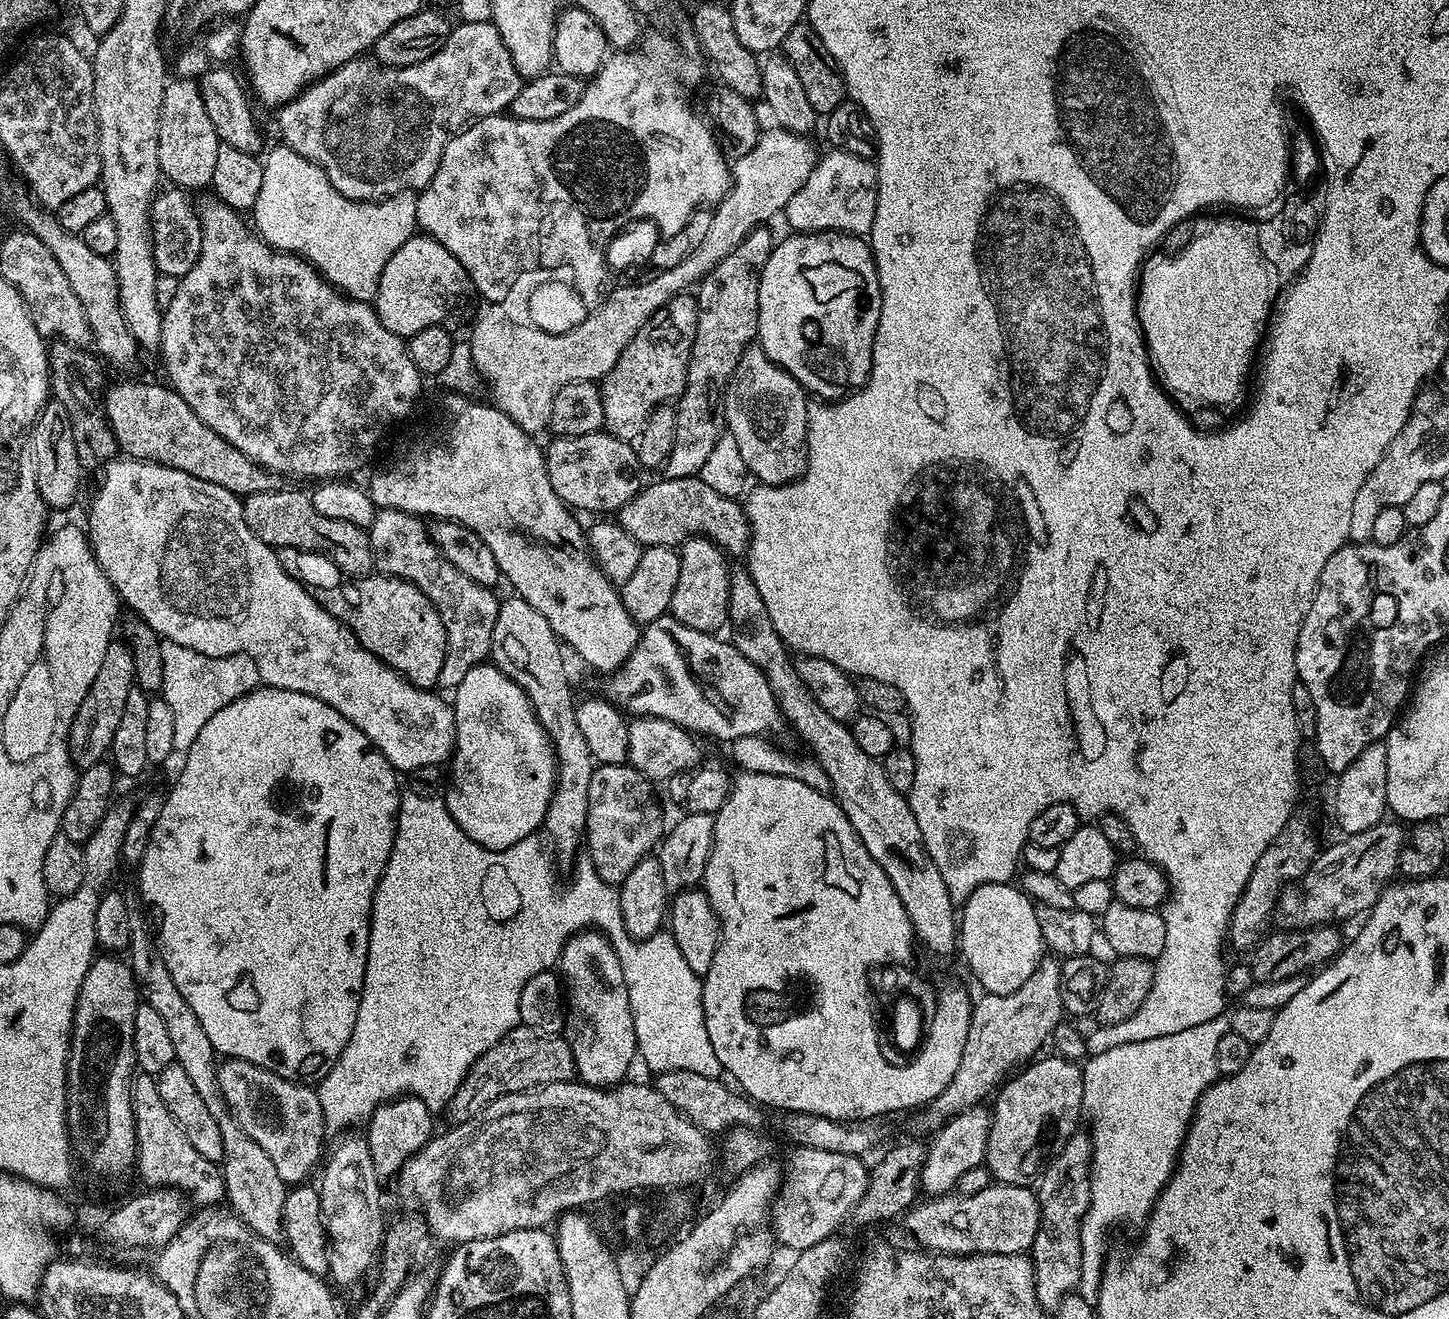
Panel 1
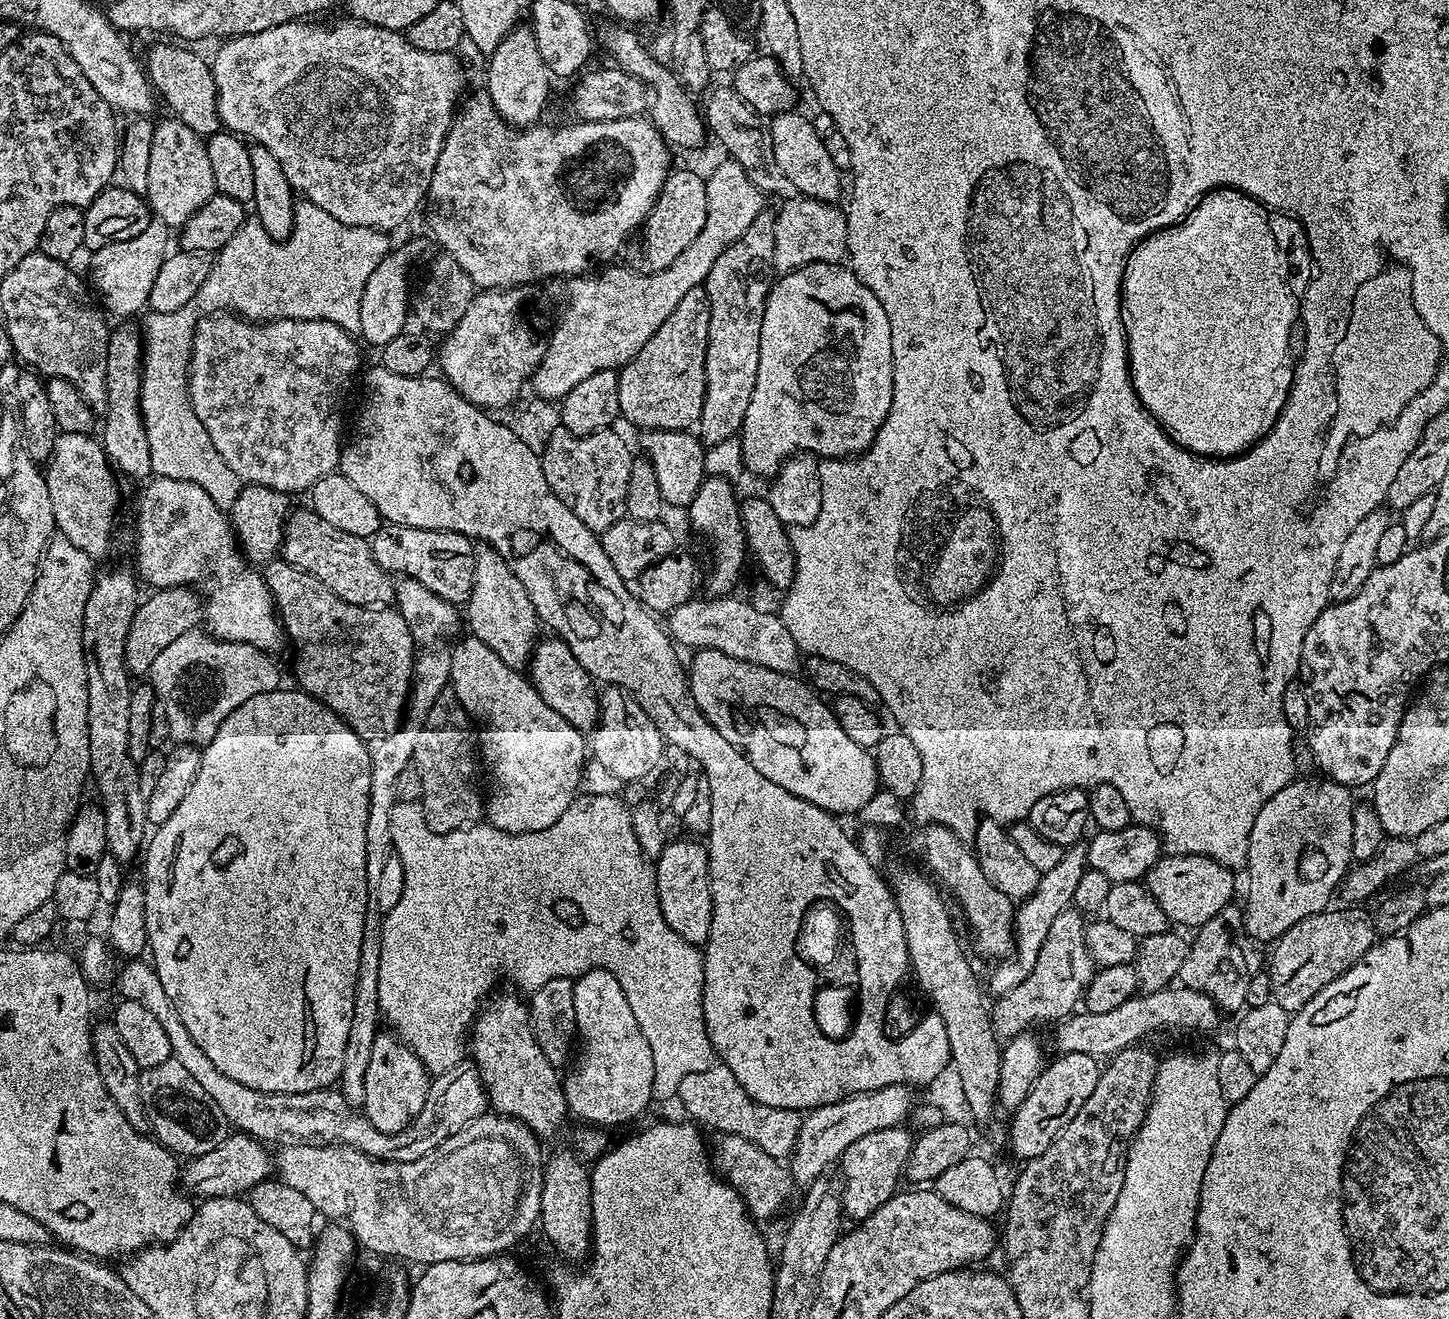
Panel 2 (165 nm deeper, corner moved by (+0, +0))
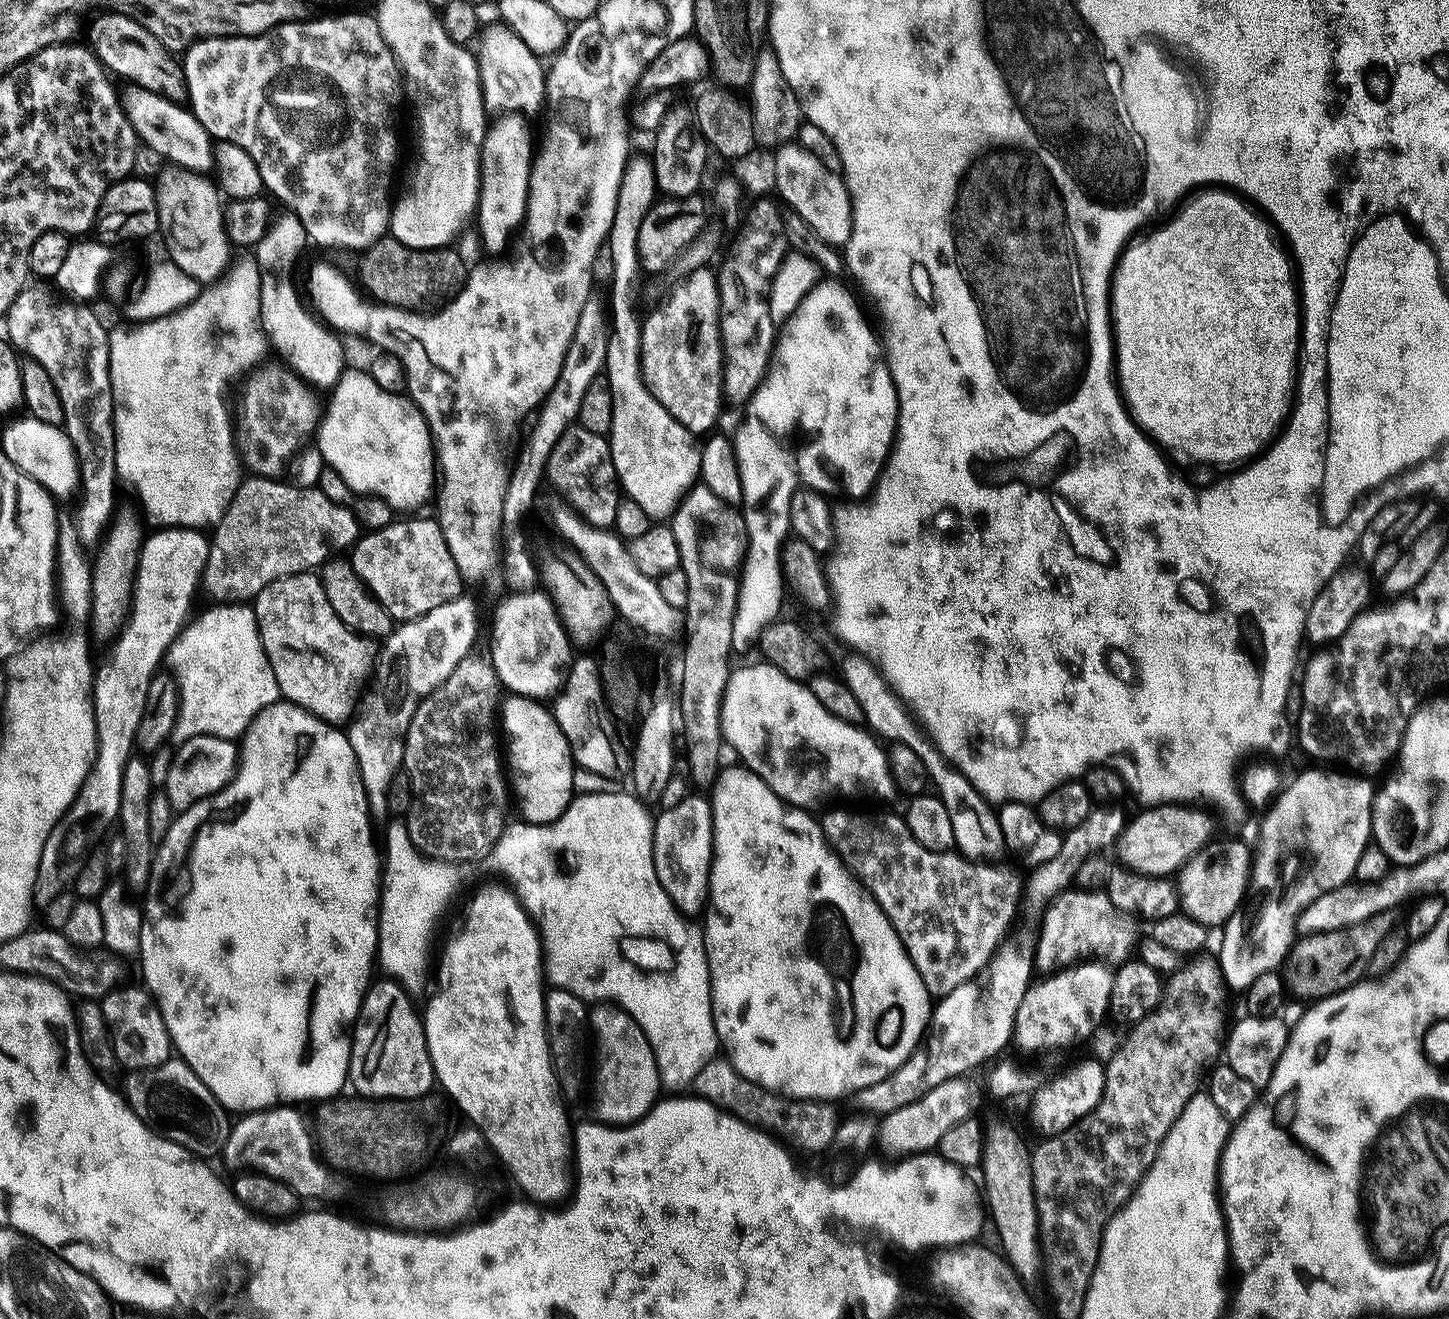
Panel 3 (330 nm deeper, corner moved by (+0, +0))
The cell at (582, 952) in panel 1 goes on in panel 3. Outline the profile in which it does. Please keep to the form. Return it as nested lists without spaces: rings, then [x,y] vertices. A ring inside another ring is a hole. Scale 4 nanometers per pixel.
[[[600,1002],[591,1009],[590,1032],[594,1040],[596,1036],[597,1044],[595,1119],[609,1126],[623,1126],[641,1120],[654,1107],[662,1092],[658,1062],[654,1062],[654,1050],[650,1050],[642,1026],[616,1005]]]

